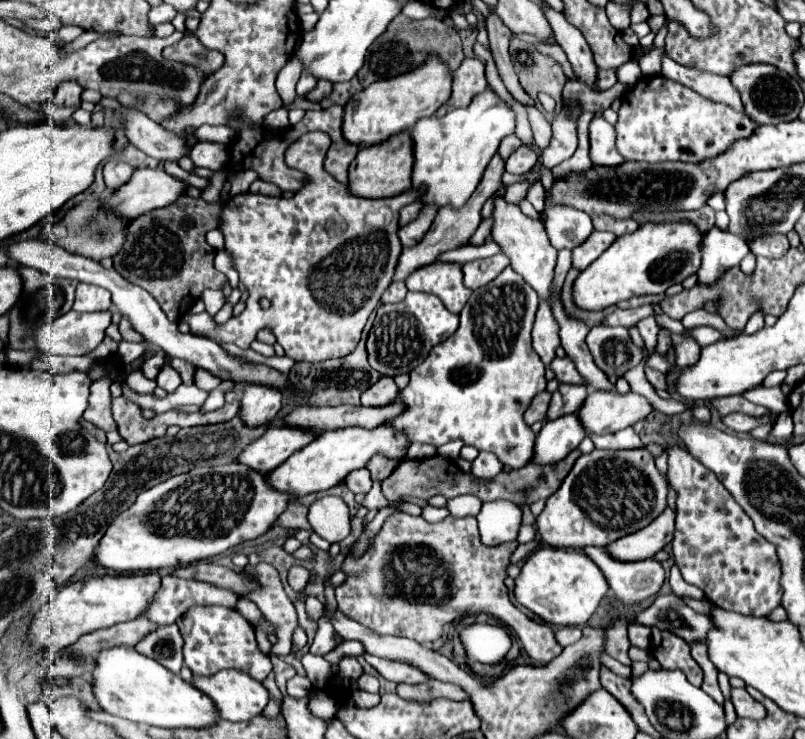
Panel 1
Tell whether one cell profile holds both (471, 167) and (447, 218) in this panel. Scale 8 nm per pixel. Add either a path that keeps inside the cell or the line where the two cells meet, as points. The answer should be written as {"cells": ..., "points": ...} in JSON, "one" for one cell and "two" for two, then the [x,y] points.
{"cells":"two","points":[[439,207],[463,207],[466,200],[476,191],[490,160],[499,153]]}

